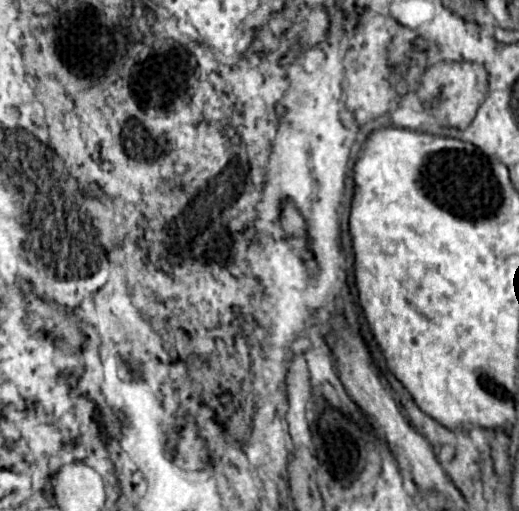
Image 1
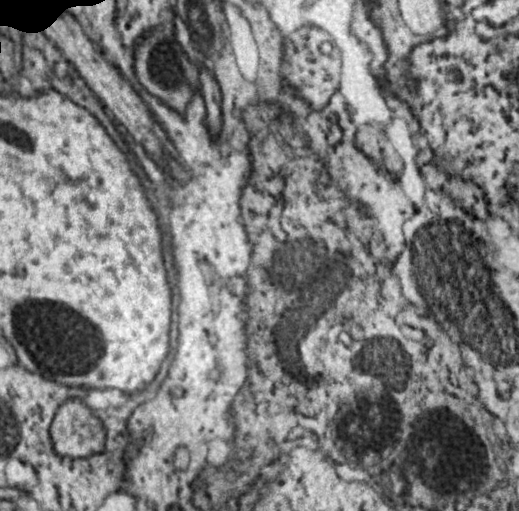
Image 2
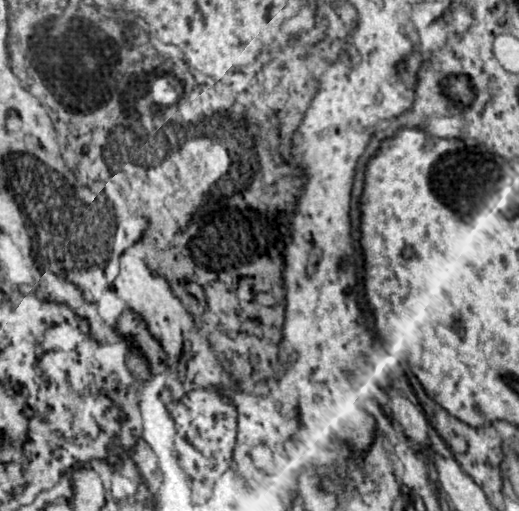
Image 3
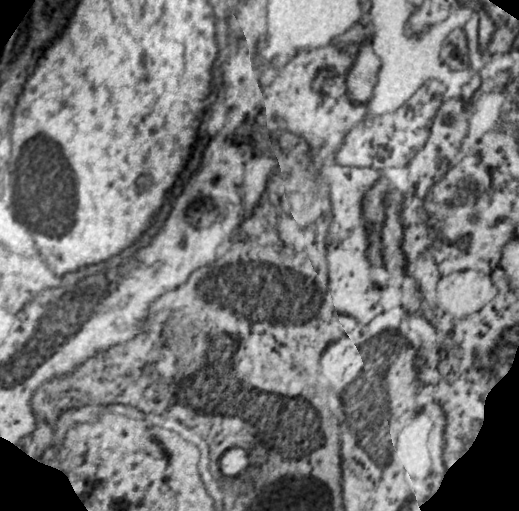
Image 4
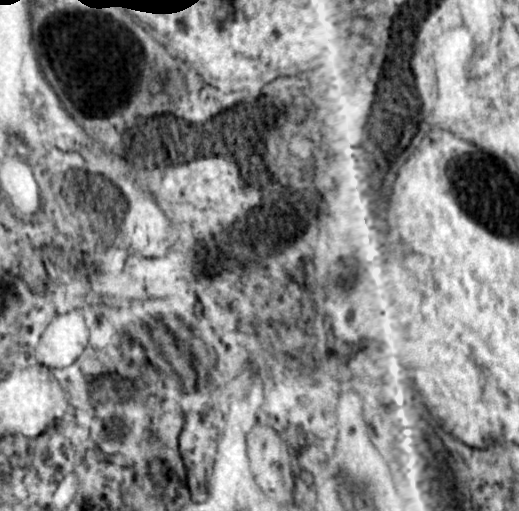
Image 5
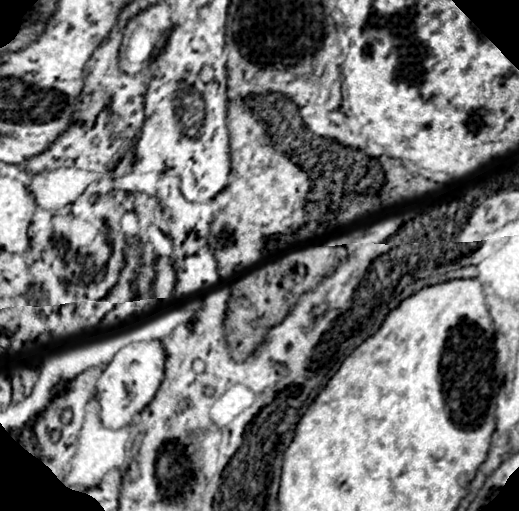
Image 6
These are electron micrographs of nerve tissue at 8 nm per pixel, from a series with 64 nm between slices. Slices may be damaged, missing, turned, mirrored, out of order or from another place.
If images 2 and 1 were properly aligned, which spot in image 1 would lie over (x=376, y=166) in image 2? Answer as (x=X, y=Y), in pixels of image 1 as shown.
(x=137, y=337)

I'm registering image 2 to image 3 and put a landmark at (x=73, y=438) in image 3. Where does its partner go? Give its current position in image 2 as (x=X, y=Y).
(x=434, y=59)

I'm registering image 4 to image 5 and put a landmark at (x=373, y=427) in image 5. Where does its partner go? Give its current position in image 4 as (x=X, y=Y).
(x=255, y=48)

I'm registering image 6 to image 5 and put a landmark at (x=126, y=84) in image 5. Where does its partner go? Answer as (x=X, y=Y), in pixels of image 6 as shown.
(x=285, y=51)

